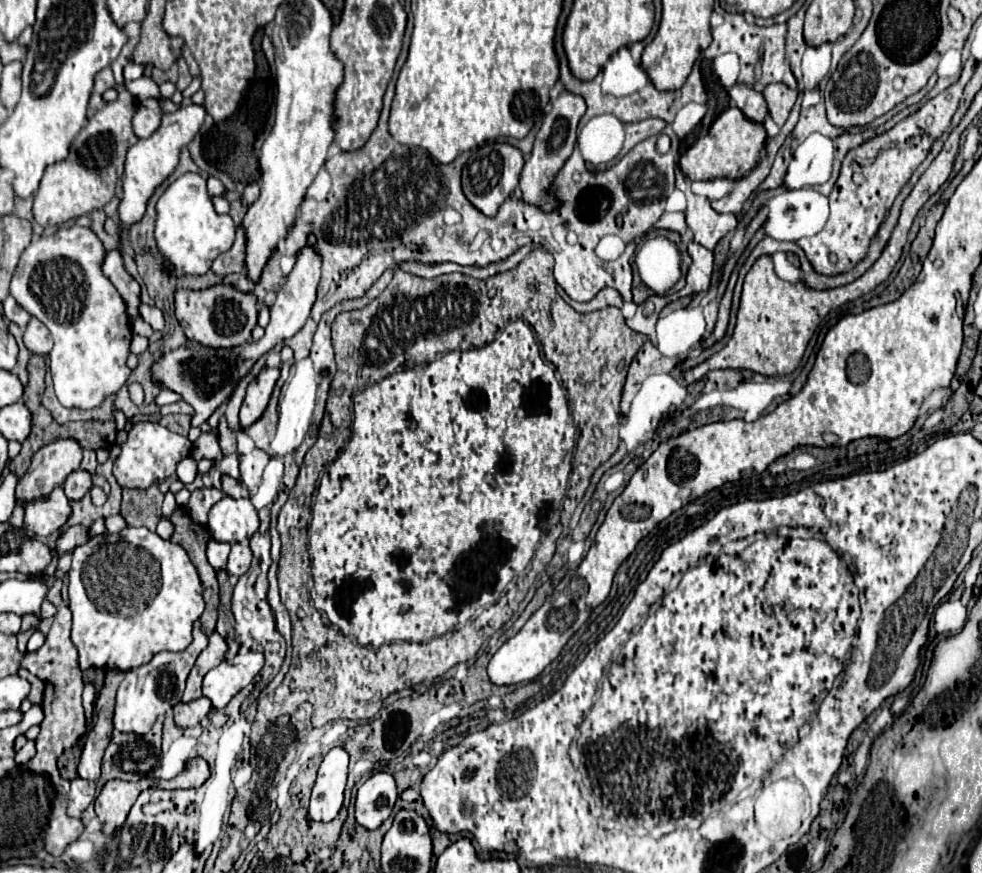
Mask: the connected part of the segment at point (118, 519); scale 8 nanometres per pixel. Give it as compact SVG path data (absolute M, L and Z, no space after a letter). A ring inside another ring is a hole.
M111 515L111 517L107 517L107 535L119 533L119 531L125 529L125 527L127 527L125 517L121 517L121 515Z

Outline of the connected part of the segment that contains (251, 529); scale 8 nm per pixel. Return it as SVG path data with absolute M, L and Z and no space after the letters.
M225 495L209 511L209 529L217 541L245 541L259 529L257 509L247 497L233 499Z

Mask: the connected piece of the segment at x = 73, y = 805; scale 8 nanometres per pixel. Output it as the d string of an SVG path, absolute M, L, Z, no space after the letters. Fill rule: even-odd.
M73 779L71 781L71 791L69 791L69 807L67 815L69 817L81 817L81 813L93 803L95 799L95 781L87 779Z

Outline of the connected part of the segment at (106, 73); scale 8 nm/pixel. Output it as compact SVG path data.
M105 67L105 69L101 69L101 71L97 73L97 77L95 77L95 87L93 87L93 91L101 95L103 91L111 89L113 85L115 85L115 81L113 81L113 73L111 73L111 67Z

